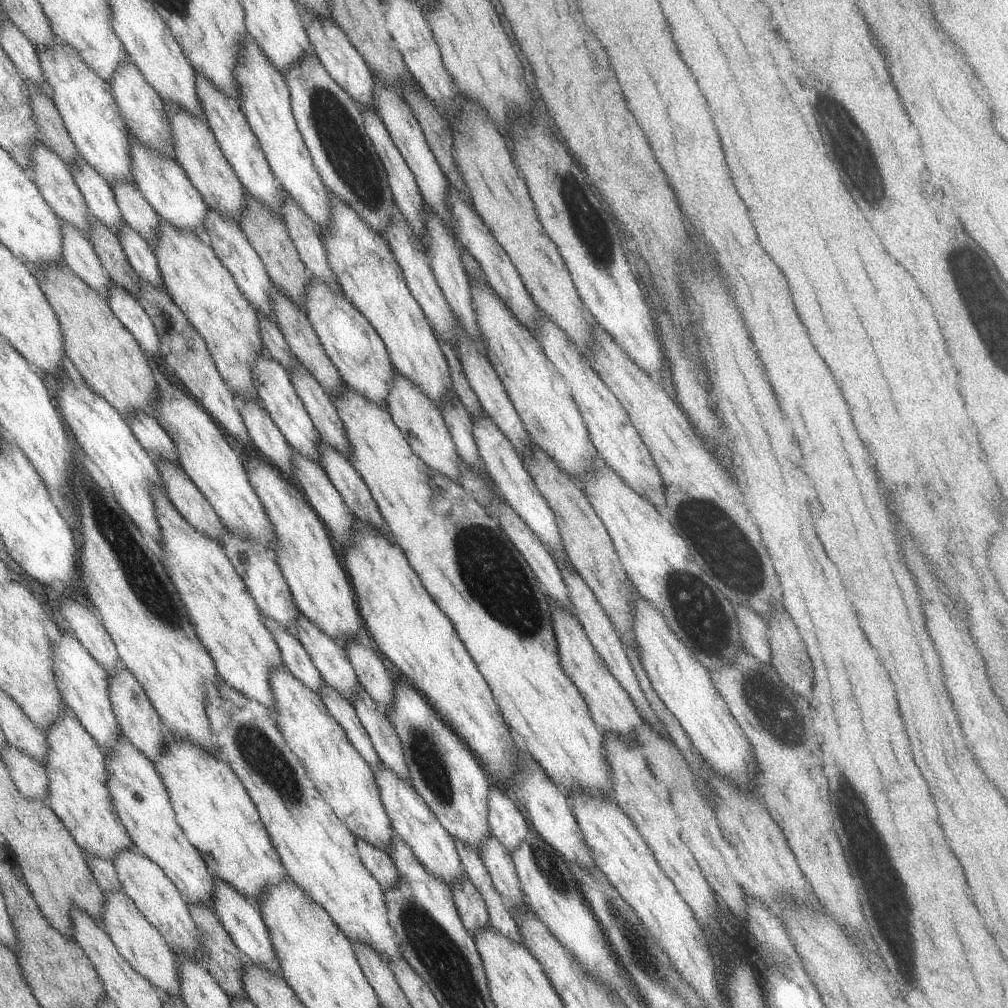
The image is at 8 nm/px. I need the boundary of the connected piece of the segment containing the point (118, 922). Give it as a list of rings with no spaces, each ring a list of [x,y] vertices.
[[[123,891],[106,893],[104,912],[100,921],[116,950],[132,970],[150,982],[162,995],[180,997],[180,974],[175,954],[170,950],[160,932],[136,909],[134,902]]]

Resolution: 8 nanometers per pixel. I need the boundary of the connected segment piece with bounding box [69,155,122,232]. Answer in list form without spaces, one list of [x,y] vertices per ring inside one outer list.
[[[79,155],[76,164],[69,166],[69,170],[84,196],[88,213],[100,220],[104,226],[108,226],[112,232],[116,232],[122,224],[122,216],[114,198],[114,190],[106,179],[98,174],[98,170],[94,170],[94,166],[90,168]]]

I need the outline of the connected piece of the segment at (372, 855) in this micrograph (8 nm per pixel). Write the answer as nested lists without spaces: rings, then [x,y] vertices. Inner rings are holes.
[[[357,840],[356,846],[358,846],[360,861],[385,892],[400,884],[400,874],[396,864],[391,861],[386,852],[376,850],[374,846],[368,846],[361,840]]]

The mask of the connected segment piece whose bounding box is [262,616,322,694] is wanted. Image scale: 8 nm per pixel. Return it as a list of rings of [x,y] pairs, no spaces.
[[[262,616],[262,619],[264,624],[272,630],[272,636],[276,638],[276,644],[280,648],[280,658],[282,658],[288,672],[294,678],[298,678],[306,688],[320,694],[320,690],[322,690],[321,675],[314,667],[300,640],[291,632],[288,632],[284,626],[270,620],[268,616]]]

